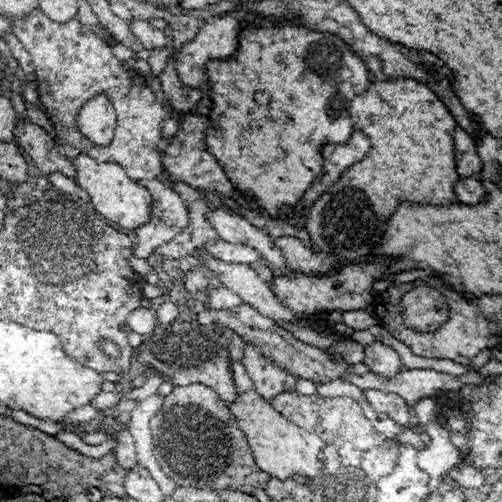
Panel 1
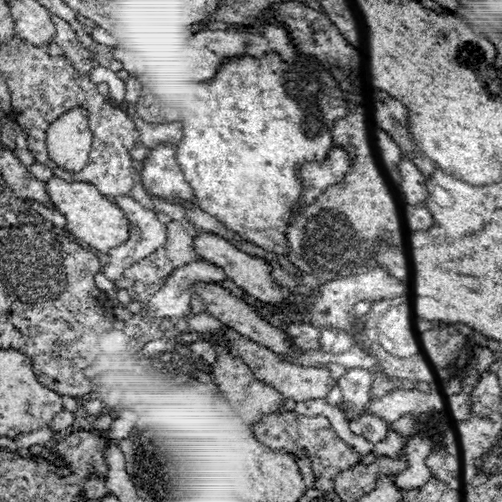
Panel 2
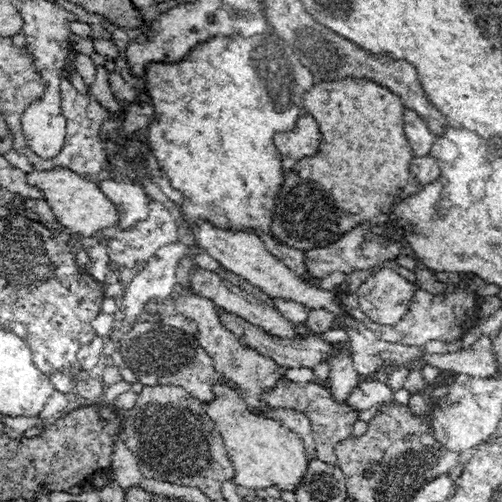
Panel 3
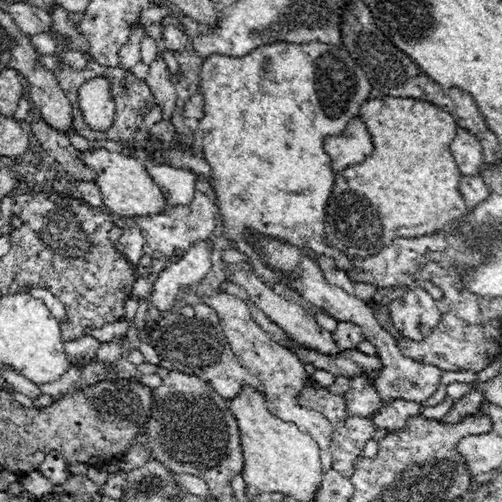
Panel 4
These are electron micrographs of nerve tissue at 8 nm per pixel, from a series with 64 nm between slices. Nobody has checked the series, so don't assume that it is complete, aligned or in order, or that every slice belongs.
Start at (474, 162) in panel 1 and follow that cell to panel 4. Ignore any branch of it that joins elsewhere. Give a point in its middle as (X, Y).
(466, 150)

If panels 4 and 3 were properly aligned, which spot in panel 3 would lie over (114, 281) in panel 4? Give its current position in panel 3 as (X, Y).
(83, 302)

